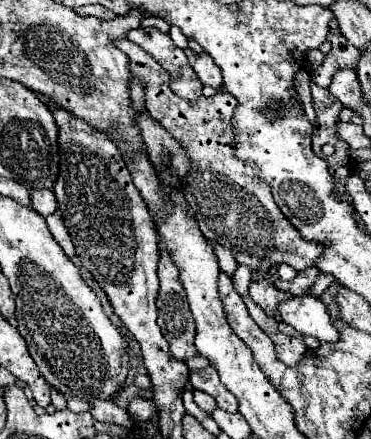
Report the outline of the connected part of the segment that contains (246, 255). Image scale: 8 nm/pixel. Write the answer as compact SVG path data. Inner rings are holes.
M127 38L125 40L115 40L115 46L121 48L129 56L129 70L133 74L137 74L139 78L143 78L143 82L145 82L145 104L147 104L149 114L153 114L153 118L159 120L161 126L165 126L165 130L171 132L185 146L187 154L191 156L191 170L189 170L189 176L185 176L185 182L183 182L183 196L185 196L185 200L189 204L189 212L195 216L203 236L207 240L213 240L213 242L219 242L219 244L231 248L235 258L237 258L237 262L239 264L247 264L251 268L251 272L257 270L259 262L263 262L263 260L269 266L289 264L289 266L293 266L299 272L309 268L309 266L315 266L315 260L325 252L325 244L309 242L309 240L301 238L299 230L293 228L293 224L289 224L289 220L275 206L275 200L271 196L269 184L263 182L257 176L255 166L251 162L241 162L233 154L233 150L235 150L235 134L231 130L231 116L233 116L233 110L237 106L237 100L229 92L217 92L211 98L201 96L197 100L179 98L169 88L169 82L171 82L169 72L165 72L159 62L149 58L149 54L145 54L145 50L135 46Z

